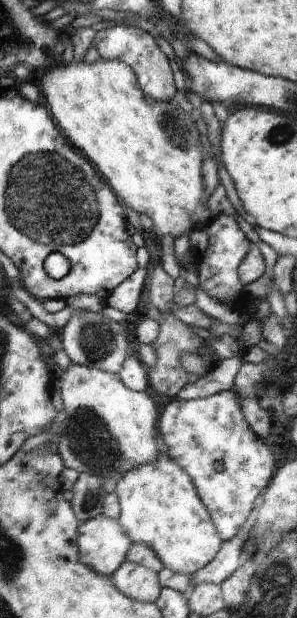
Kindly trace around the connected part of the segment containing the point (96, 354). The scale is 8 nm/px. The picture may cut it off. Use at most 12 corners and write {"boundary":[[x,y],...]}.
{"boundary":[[74,311],[62,331],[71,363],[118,373],[124,323]]}

